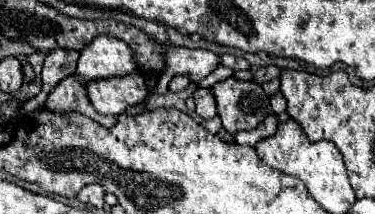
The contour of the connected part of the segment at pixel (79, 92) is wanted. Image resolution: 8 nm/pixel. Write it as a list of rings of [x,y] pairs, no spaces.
[[[75,75],[59,81],[59,85],[55,85],[55,89],[49,93],[49,97],[45,101],[45,107],[55,113],[77,111],[77,113],[83,113],[83,115],[95,119],[103,127],[111,127],[117,123],[117,117],[105,117],[105,115],[97,113],[93,107],[89,109],[89,105],[91,105],[91,101],[87,97],[87,91]]]

